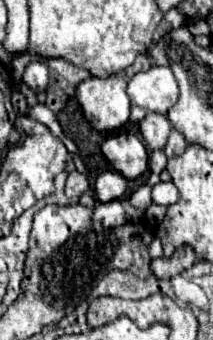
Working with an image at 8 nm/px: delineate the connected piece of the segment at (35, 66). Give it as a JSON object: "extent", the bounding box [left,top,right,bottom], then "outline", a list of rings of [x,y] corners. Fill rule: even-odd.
{"extent":[24,61,48,91],"outline":[[[32,61],[26,71],[24,71],[24,83],[32,89],[32,91],[44,91],[48,85],[48,65],[44,61]]]}

